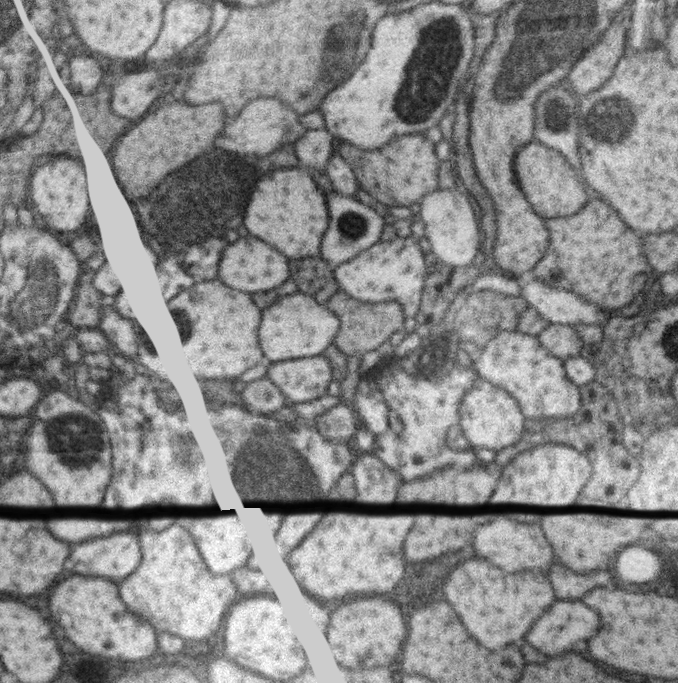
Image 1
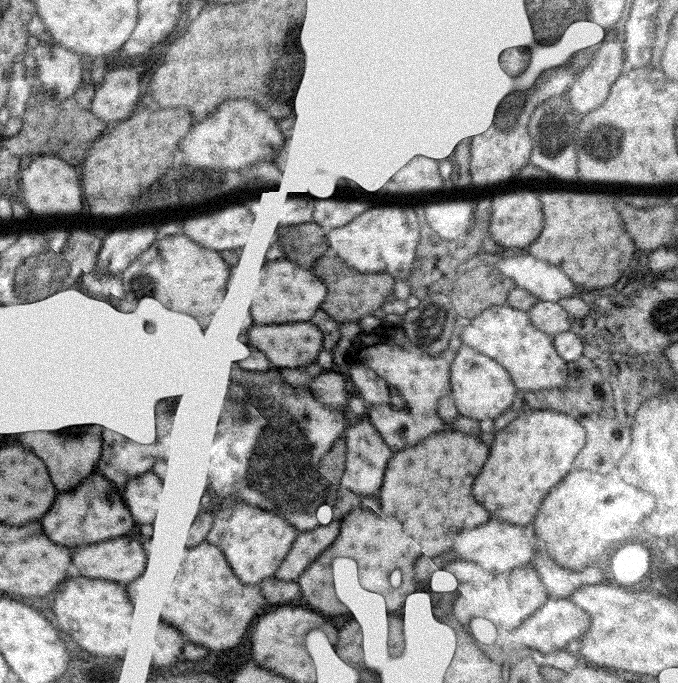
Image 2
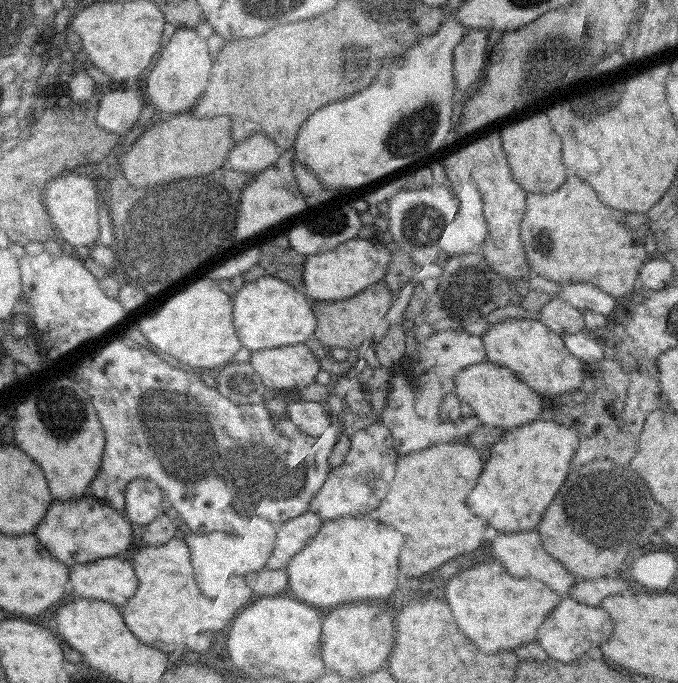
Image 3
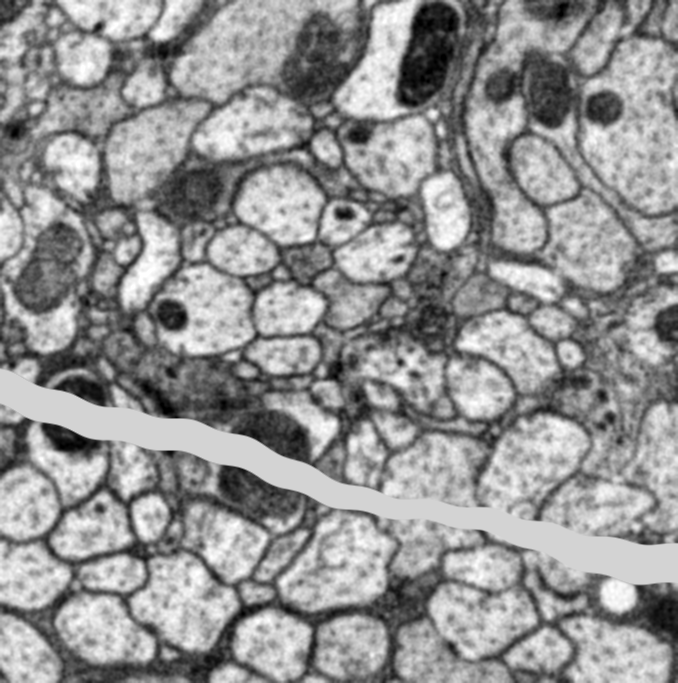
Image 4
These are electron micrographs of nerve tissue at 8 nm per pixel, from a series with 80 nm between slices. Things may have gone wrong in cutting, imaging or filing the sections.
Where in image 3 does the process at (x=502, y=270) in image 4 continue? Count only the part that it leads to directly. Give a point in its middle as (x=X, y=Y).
(x=586, y=298)

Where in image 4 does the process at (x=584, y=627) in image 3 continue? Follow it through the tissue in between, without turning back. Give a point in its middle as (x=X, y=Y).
(x=547, y=649)

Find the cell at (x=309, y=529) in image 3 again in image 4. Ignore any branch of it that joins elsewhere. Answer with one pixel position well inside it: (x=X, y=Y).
(x=283, y=549)

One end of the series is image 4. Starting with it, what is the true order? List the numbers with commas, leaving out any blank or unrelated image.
4, 2, 1, 3

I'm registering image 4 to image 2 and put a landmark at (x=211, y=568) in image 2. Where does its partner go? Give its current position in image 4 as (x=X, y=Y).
(x=187, y=576)

